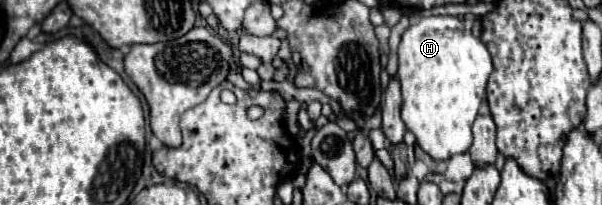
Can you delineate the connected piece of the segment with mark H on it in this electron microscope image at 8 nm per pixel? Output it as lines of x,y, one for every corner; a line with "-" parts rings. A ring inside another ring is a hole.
422,16
402,34
398,46
398,80
402,86
402,120
416,136
418,146
434,160
448,160
454,154
468,152
472,144
472,122
478,116
486,82
492,74
492,56
488,48
456,16

